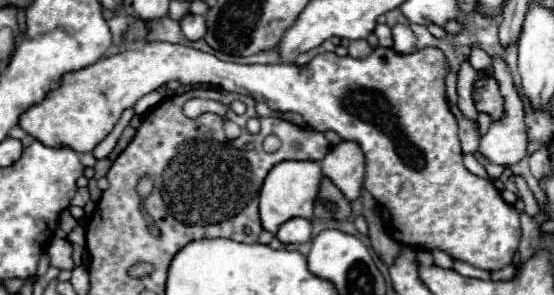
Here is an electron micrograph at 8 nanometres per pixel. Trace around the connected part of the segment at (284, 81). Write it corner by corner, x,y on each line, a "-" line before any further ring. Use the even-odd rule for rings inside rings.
149,42
149,44
143,44
143,46
131,46
131,48
123,48
119,50
117,54
111,54
111,56
103,56
99,58
95,64
87,66
87,68
81,68
81,70
73,70
73,72
67,72
61,76
59,80
59,88
47,92
47,96
29,106
21,116
19,116
19,126
29,134
33,136
35,140
43,142
45,146
49,148
61,148
61,146
67,146
71,148
73,152
77,154
83,154
83,152
91,152
111,130
113,126
117,124
119,116
123,114
123,110
127,108
133,108
133,104
153,92
153,90
159,90
161,86
165,86
167,82
171,80
179,80
181,84
217,84
221,86
223,90
227,92
237,92
237,94
245,94
245,96
251,96
253,100
257,102
265,102
269,108
275,108
275,110
281,110
281,112
297,112
303,116
303,120
317,132
325,132
325,130
333,130
337,132
343,140
351,140
351,142
357,142
365,154
365,164
367,164
367,174
365,174
365,190
369,190
373,194
373,198
377,200
379,204
379,210
381,210
381,220
383,220
383,226
385,226
385,232
401,242
403,246
409,246
409,248
423,248
423,250
443,250
447,252
453,260
463,260
475,268
481,268
481,270
499,270
499,268
505,268
507,264
511,264
513,260
513,254
517,252
517,246
519,246
519,236
521,236
521,226
519,226
519,214
517,210
507,204
503,198
501,198
501,192
487,180
487,178
479,178
475,174
471,174
465,164
463,164
463,152
461,152
461,144
459,144
459,138
457,138
457,122
453,118
453,114
449,112
447,108
447,98
445,98
445,74
447,74
447,68
445,68
445,56
441,50
437,48
423,48
423,50
415,50
413,54
397,54
395,50
391,48
383,48
383,46
377,46
373,50
373,54
369,58
351,58
351,56
335,56
333,52
329,54
321,54
321,56
315,56
309,64
305,66
297,66
297,64
253,64
253,66
243,66
243,64
233,64
233,62
221,62
217,60
213,54
207,54
207,52
199,52
199,50
193,50
193,48
187,48
187,46
181,46
181,44
167,44
167,42

